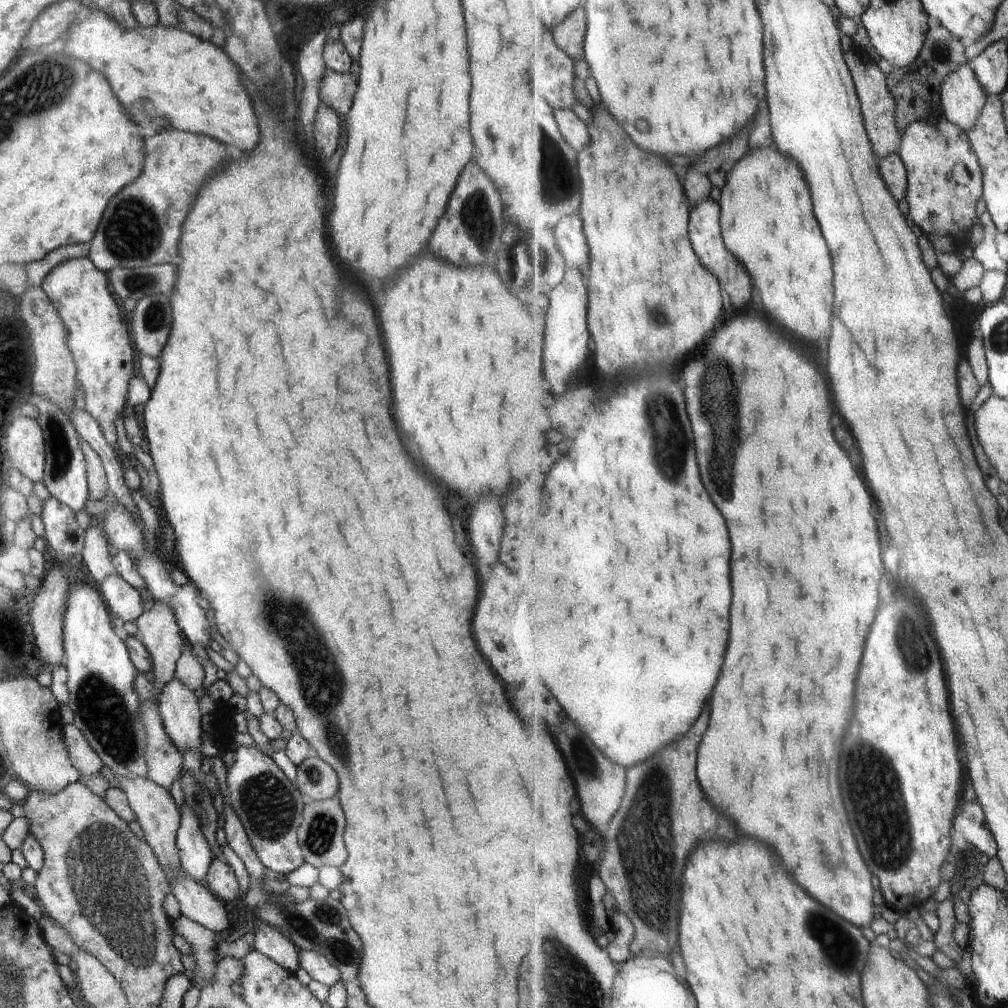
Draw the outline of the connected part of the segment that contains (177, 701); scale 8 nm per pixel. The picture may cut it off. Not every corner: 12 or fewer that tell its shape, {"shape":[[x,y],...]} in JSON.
{"shape":[[180,680],[157,704],[165,732],[182,754],[199,751],[198,699]]}

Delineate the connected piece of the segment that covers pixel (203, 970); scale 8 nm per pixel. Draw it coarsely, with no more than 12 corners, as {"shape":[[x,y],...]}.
{"shape":[[177,913],[173,930],[192,947],[204,987],[218,962],[214,932]]}

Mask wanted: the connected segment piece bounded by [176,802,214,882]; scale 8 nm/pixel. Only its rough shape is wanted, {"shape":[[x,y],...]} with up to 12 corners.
{"shape":[[184,802],[176,838],[179,864],[207,878],[213,855],[198,818]]}

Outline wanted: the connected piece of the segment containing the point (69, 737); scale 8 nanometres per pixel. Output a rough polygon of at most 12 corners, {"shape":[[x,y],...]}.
{"shape":[[62,724],[69,762],[82,778],[104,764],[80,730]]}

